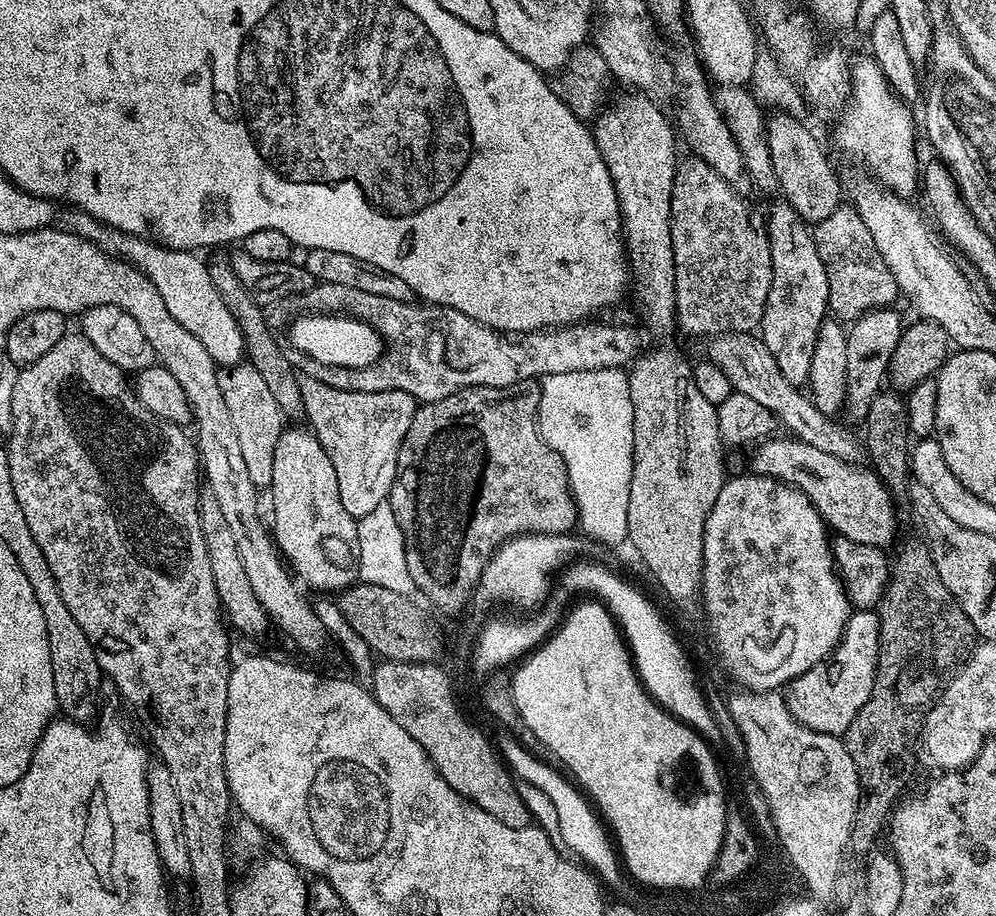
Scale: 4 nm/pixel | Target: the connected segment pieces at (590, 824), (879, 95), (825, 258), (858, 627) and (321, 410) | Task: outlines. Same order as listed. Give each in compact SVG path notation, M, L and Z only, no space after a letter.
M502 732L494 738L497 751L504 760L509 771L519 780L524 780L544 790L551 802L554 802L560 831L567 849L578 857L607 887L618 887L624 875L619 855L613 844L607 827L601 817L595 812L587 797L573 784L573 786L550 765L534 756L526 747L522 746L510 732Z
M864 54L864 57L861 58L857 64L853 63L850 68L850 103L847 105L848 109L845 110L844 113L840 116L840 121L836 124L836 144L841 148L844 152L849 152L852 156L857 156L858 159L861 160L862 163L865 164L867 175L871 176L873 180L877 180L880 185L884 188L889 188L890 191L894 195L903 196L905 198L912 198L912 195L917 195L918 189L922 184L922 164L921 161L916 161L916 128L918 132L918 124L912 121L912 112L907 103L901 100L899 96L897 96L894 89L888 84L886 78L883 76L882 70L878 66L878 62L872 59L871 55Z
M842 206L834 210L834 214L822 218L822 222L812 228L812 237L818 258L822 258L822 266L826 266L828 312L835 319L851 322L870 310L897 303L900 287L894 282L894 274L890 274L890 266L882 262L878 246L874 246L874 234L870 234L855 208Z
M856 610L849 615L844 633L836 643L833 650L822 662L810 666L798 678L794 678L783 689L782 695L790 714L802 726L810 730L818 730L822 734L843 737L844 723L852 714L858 714L862 706L866 706L866 698L870 698L870 690L874 690L874 678L876 677L876 667L878 666L878 650L880 649L880 613L876 610Z
M308 377L301 379L300 389L304 416L309 420L307 423L310 425L310 430L326 450L330 462L334 462L334 474L338 474L338 498L342 498L342 506L345 507L346 514L359 518L370 513L388 499L396 477L398 450L402 446L402 438L406 438L406 430L410 430L410 422L418 407L417 397L402 390L351 393L350 390L334 389L333 386Z

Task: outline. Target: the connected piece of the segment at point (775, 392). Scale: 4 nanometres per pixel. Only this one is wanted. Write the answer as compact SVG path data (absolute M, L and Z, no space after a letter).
M727 332L713 337L709 344L707 357L720 366L735 391L749 395L754 402L761 403L775 413L777 421L783 427L785 425L795 439L826 453L828 436L834 436L836 420L822 414L809 395L802 396L799 393L801 391L783 377L778 362L770 354L770 350L766 348L761 338L749 332Z

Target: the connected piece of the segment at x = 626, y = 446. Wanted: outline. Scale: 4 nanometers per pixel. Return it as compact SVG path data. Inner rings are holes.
M595 368L543 377L538 423L542 438L564 460L568 484L576 502L579 531L609 546L625 543L628 540L626 506L630 502L634 450L634 406L630 402L628 372L624 368Z

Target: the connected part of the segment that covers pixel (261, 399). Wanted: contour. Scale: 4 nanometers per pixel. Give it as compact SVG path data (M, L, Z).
M241 362L225 367L220 372L220 385L226 410L230 410L230 422L234 422L234 430L238 433L238 442L246 471L250 474L250 482L254 482L257 490L271 489L274 478L274 450L278 450L278 438L284 433L286 418L278 402L274 402L274 394L270 394L262 374L258 374L252 363Z

